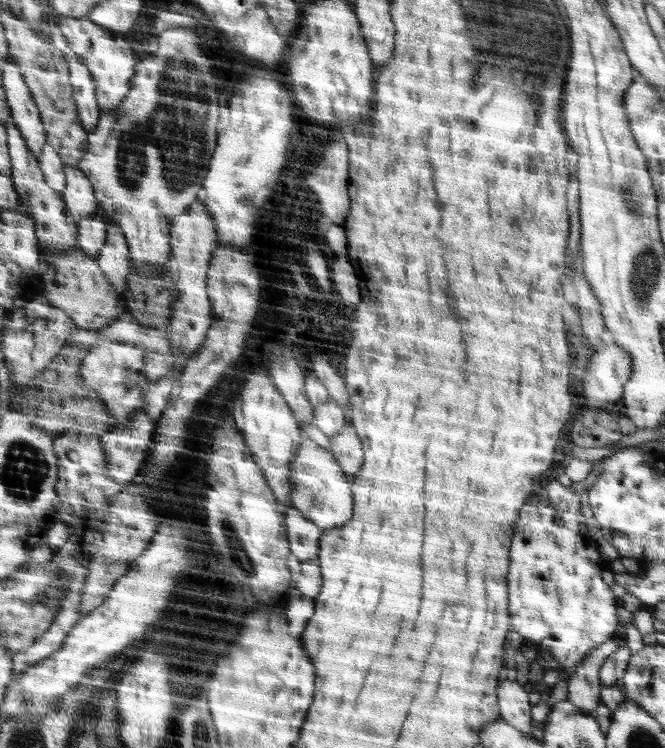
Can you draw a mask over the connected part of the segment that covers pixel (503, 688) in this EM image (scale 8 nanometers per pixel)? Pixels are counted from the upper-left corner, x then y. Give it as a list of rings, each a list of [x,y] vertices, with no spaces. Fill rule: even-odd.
[[[504,680],[500,682],[500,690],[497,692],[500,692],[498,702],[500,702],[501,718],[520,732],[532,732],[530,704],[524,688],[516,682]]]

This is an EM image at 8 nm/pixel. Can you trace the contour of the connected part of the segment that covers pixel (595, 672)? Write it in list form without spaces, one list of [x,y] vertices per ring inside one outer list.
[[[622,634],[615,635],[611,640],[600,644],[600,647],[590,651],[585,659],[578,664],[576,669],[568,673],[567,699],[580,710],[594,712],[601,700],[601,683],[599,678],[600,668],[606,658],[620,649]]]

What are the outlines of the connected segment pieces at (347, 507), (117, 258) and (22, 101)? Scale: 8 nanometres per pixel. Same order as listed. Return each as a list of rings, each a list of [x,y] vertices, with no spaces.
[[[302,438],[291,465],[293,507],[321,529],[340,528],[354,516],[354,487],[332,451],[326,450],[310,438]]]
[[[108,223],[107,241],[96,258],[100,270],[112,282],[112,286],[120,294],[120,300],[125,303],[125,310],[128,311],[123,290],[127,288],[127,275],[131,273],[131,251],[126,235],[118,223]]]
[[[12,58],[12,62],[8,62],[8,66],[4,70],[4,78],[6,78],[6,90],[8,90],[13,118],[18,123],[22,135],[26,136],[26,143],[28,143],[32,155],[40,160],[40,157],[44,155],[44,147],[48,144],[48,134],[42,111],[32,89],[28,88],[26,78],[24,78],[22,70],[18,68],[15,58]]]

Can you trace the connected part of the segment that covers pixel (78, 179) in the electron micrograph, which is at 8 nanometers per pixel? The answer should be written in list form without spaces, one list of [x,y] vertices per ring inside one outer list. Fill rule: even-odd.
[[[65,165],[68,179],[68,187],[63,193],[64,202],[68,205],[68,210],[78,221],[87,219],[96,208],[94,200],[94,187],[90,179],[80,170],[79,167]]]

